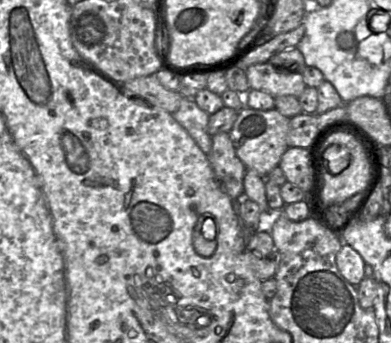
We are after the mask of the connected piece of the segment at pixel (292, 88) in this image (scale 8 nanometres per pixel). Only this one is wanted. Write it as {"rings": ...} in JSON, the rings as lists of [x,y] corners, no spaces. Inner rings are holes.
{"rings":[[[270,62],[252,64],[245,69],[250,89],[261,90],[276,97],[292,95],[299,97],[306,84],[298,72],[285,72]]]}

